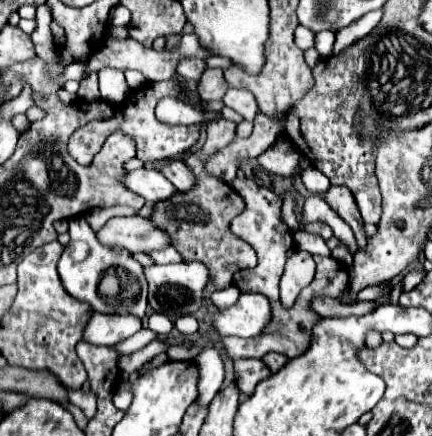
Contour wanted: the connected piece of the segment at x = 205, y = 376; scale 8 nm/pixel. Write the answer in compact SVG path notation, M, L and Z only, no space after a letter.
M207 347L197 359L195 359L197 367L199 367L199 401L203 405L207 405L217 391L221 389L225 371L223 371L223 357L221 357L221 349L217 347Z

